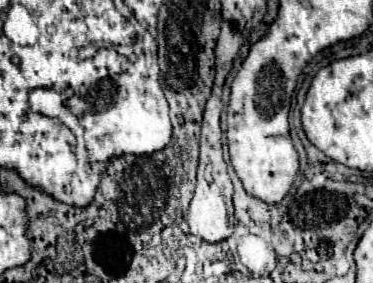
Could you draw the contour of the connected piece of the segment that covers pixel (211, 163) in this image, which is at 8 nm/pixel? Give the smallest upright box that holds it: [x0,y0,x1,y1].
[188,93,234,243]

